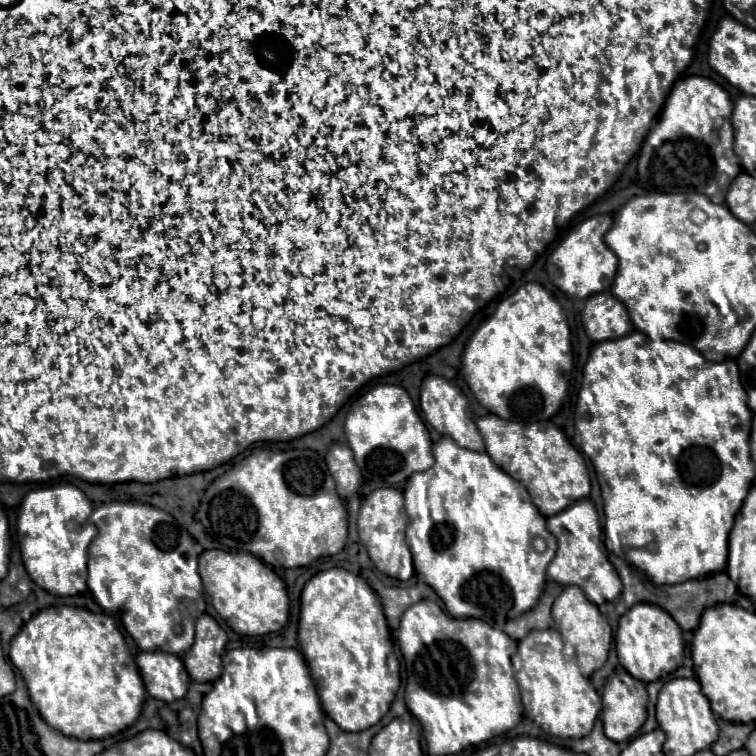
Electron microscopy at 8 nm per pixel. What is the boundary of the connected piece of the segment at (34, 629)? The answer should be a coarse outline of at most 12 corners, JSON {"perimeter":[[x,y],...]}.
{"perimeter":[[43,608],[11,640],[43,720],[101,740],[145,700],[109,614]]}

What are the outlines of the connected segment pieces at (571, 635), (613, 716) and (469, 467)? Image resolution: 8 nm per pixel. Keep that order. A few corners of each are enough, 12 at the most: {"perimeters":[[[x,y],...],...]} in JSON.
{"perimeters":[[[579,586],[553,602],[563,654],[583,676],[605,664],[611,626]],[[617,666],[603,690],[605,736],[625,742],[647,720],[645,682]],[[443,436],[403,490],[415,572],[493,628],[555,538],[529,492]]]}

